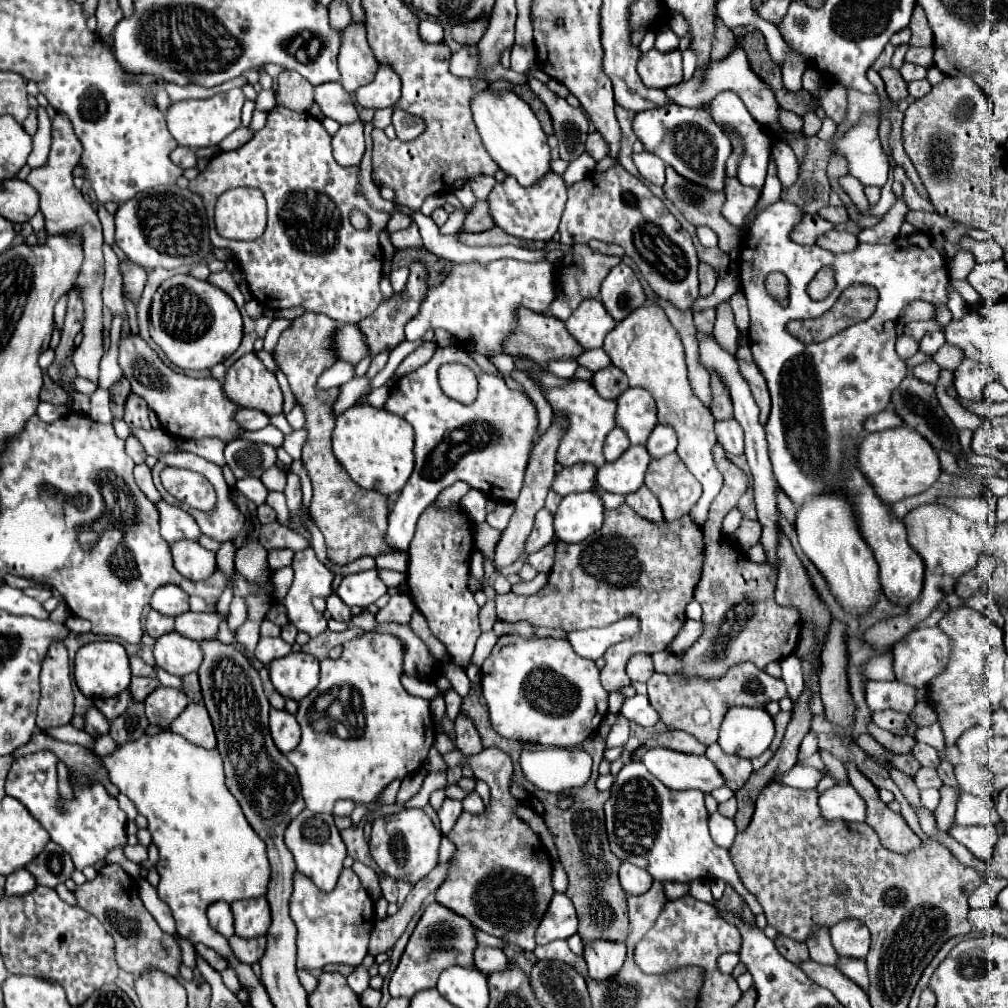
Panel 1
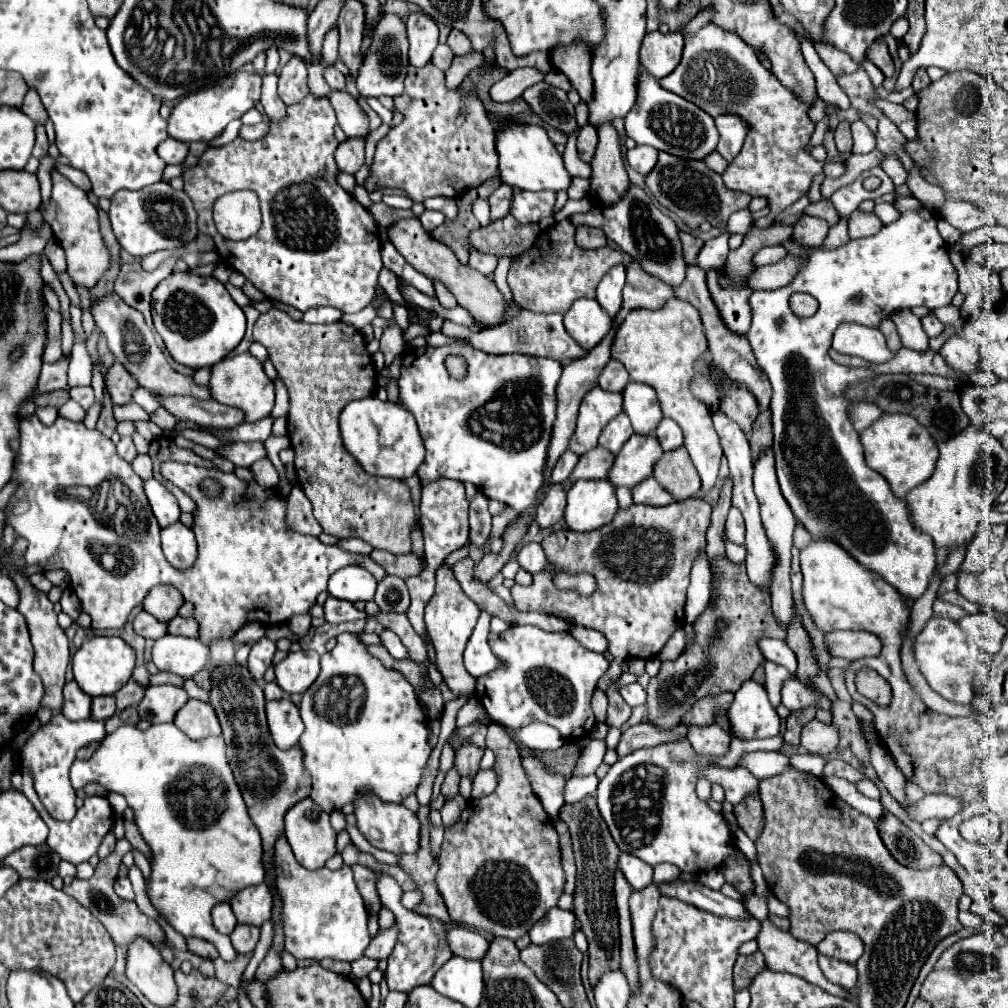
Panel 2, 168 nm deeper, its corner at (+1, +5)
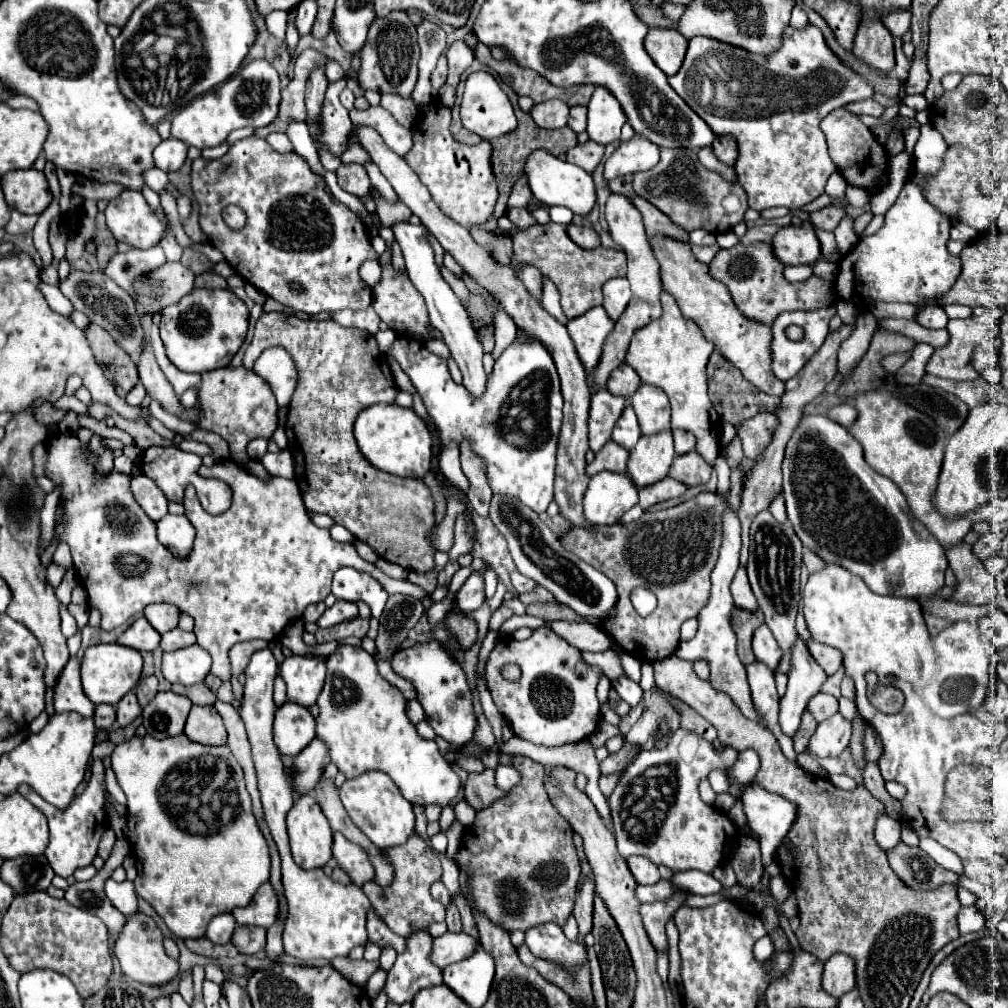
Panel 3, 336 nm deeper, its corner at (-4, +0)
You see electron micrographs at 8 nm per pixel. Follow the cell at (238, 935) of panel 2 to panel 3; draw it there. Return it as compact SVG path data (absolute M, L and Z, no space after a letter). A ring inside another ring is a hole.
M235 927L231 943L245 955L253 955L265 947L265 929L263 927Z

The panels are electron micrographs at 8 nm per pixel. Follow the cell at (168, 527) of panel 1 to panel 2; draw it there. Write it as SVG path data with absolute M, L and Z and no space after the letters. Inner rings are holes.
M146 480L144 492L148 496L148 502L152 506L152 512L160 524L160 528L166 528L170 524L176 524L180 520L180 506L174 500L174 496L158 482L158 480Z

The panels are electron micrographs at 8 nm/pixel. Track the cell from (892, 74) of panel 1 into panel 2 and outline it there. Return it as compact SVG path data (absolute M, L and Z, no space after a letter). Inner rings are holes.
M884 38L876 40L876 42L870 46L868 58L870 58L872 64L876 64L876 66L882 70L884 76L892 76L892 74L894 74L894 62L892 62L892 58L890 58L890 54L888 54L888 48L886 48Z

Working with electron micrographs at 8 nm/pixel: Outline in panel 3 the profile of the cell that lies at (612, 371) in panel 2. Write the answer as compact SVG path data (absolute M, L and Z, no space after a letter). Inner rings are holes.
M623 363L619 369L611 371L605 387L611 395L621 395L621 397L629 399L639 389L639 385L641 385L641 379L635 373L635 369L631 369L627 363Z

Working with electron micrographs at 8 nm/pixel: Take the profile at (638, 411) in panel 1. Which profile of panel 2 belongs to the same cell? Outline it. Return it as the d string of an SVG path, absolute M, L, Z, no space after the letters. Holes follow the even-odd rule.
M628 382L622 396L624 396L624 412L628 414L634 432L642 436L652 432L662 420L662 410L654 388L640 382Z

